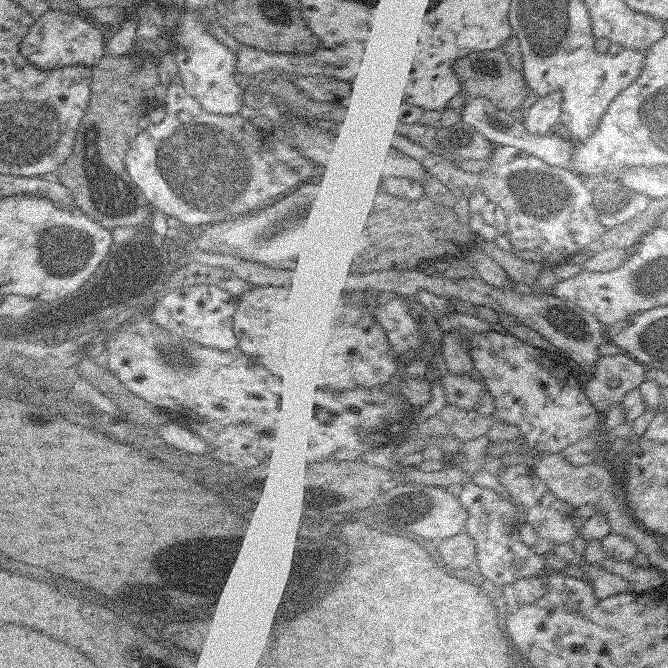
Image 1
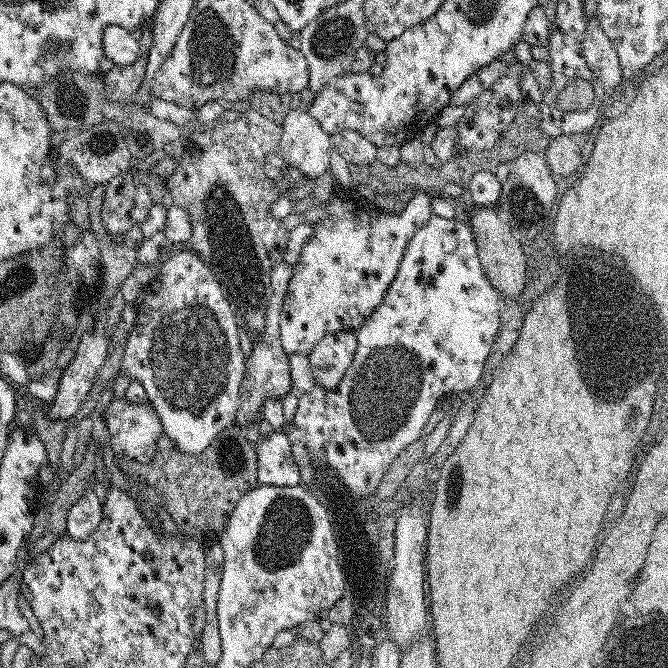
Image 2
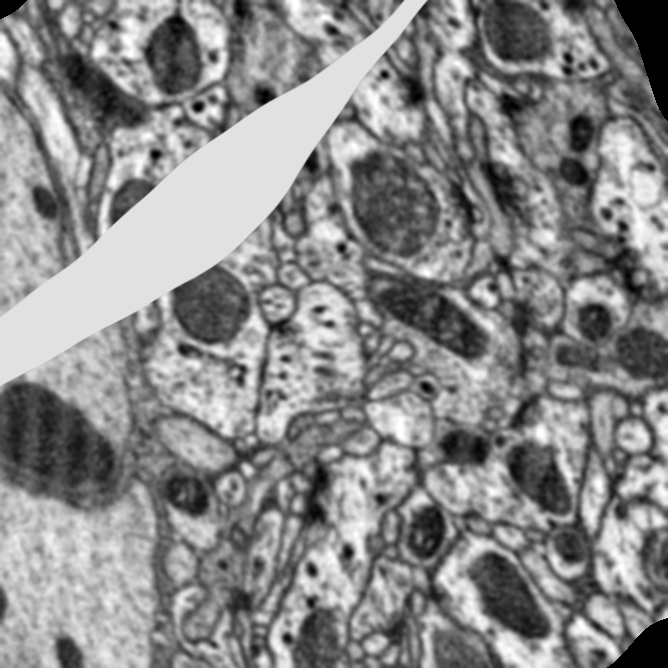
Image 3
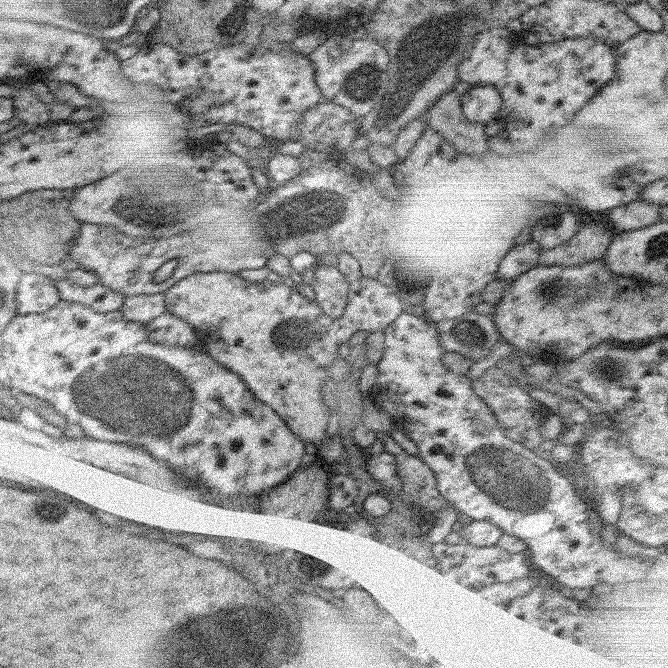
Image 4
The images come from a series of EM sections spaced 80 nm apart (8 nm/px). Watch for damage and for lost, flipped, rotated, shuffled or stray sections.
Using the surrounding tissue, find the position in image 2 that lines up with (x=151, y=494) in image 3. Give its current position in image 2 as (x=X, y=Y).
(x=555, y=218)

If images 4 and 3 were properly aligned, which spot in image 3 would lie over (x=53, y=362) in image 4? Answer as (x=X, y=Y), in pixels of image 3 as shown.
(x=147, y=156)

